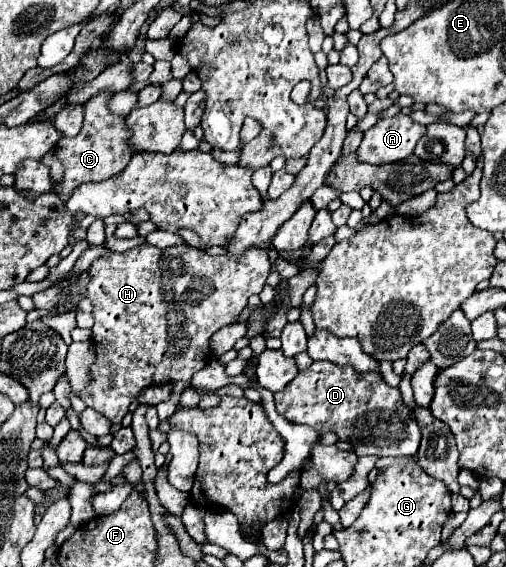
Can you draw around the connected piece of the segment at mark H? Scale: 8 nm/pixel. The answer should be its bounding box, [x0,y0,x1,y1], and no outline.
[81,245,271,423]

